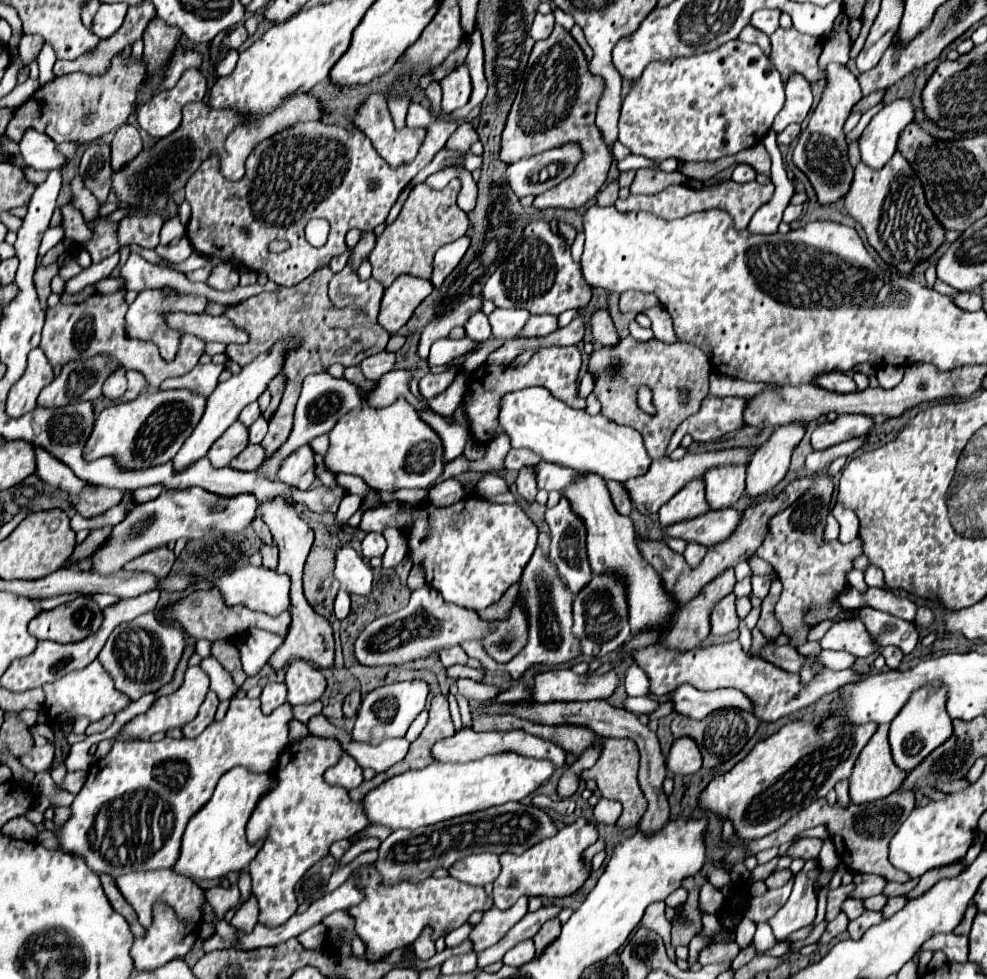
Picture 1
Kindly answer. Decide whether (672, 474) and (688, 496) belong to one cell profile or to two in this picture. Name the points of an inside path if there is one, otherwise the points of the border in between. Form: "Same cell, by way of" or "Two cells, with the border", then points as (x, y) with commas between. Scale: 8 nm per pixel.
Two cells, with the border (657, 514), (659, 509), (667, 501), (670, 501), (673, 495), (681, 491), (683, 487), (686, 487), (695, 479), (704, 478)

